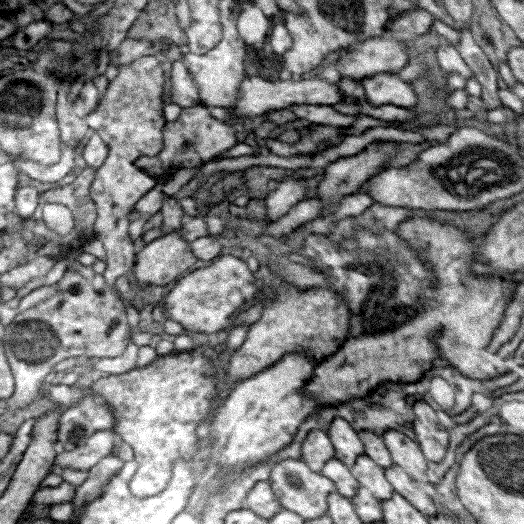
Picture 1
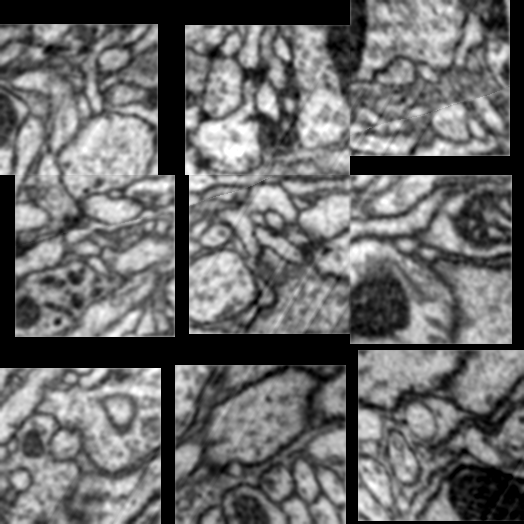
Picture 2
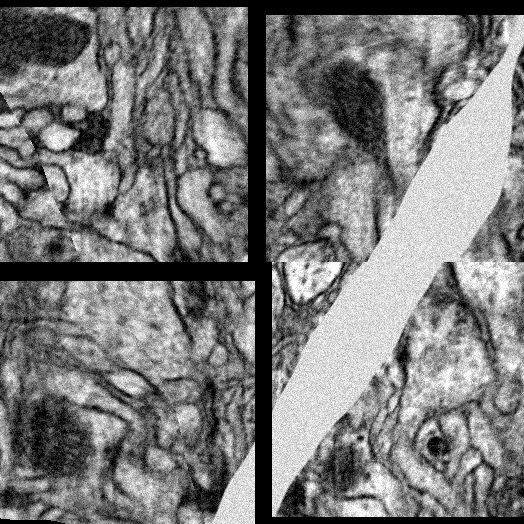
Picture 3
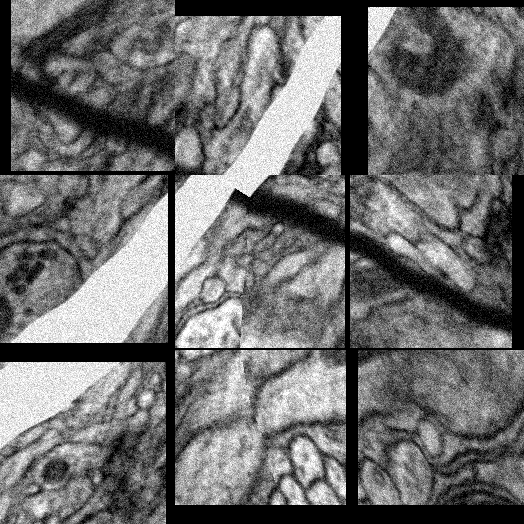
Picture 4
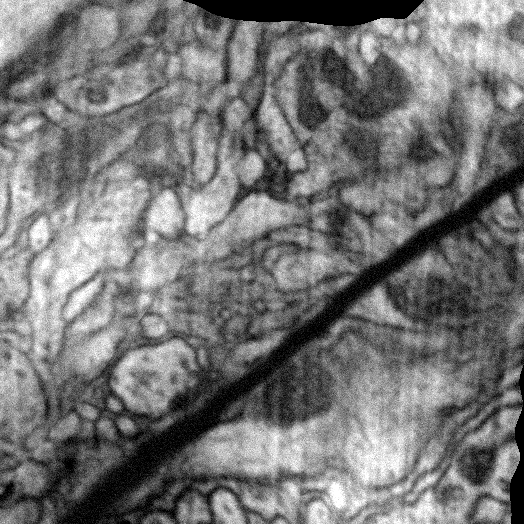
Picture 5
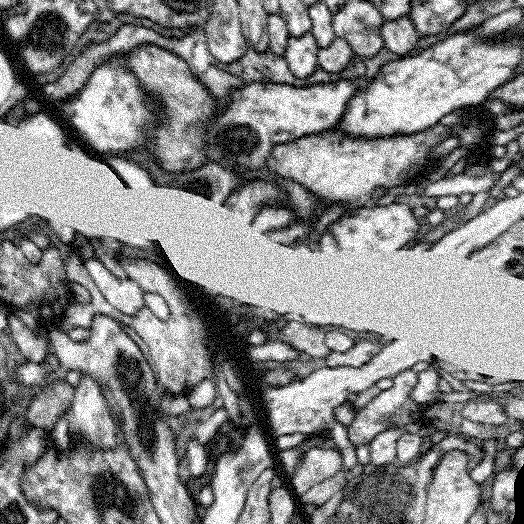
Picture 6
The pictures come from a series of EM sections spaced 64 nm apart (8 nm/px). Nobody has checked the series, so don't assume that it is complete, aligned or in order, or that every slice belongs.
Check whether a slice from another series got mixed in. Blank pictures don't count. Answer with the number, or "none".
none

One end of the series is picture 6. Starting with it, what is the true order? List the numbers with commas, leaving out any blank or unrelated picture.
6, 4, 5, 1, 3, 2

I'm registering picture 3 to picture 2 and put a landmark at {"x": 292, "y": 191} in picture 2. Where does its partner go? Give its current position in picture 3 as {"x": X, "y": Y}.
{"x": 185, "y": 166}

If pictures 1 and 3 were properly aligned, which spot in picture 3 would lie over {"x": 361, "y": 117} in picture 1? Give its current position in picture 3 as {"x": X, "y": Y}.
{"x": 158, "y": 47}

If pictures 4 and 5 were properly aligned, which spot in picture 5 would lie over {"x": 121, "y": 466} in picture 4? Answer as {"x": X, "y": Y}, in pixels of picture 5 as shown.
{"x": 72, "y": 492}

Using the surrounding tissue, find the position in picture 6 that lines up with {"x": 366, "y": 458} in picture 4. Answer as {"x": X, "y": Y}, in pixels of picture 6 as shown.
{"x": 258, "y": 53}

